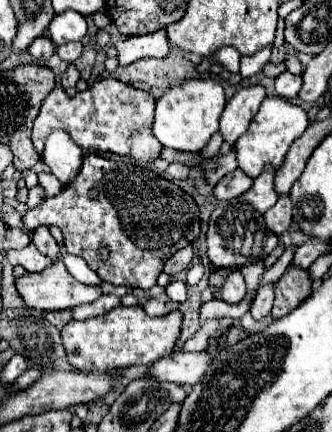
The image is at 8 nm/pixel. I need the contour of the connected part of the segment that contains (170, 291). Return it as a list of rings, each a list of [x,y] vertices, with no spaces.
[[[173,281],[173,283],[169,283],[167,289],[165,289],[165,293],[167,293],[167,297],[169,297],[171,301],[177,301],[177,303],[181,303],[181,301],[187,299],[187,287],[185,287],[183,281]]]

